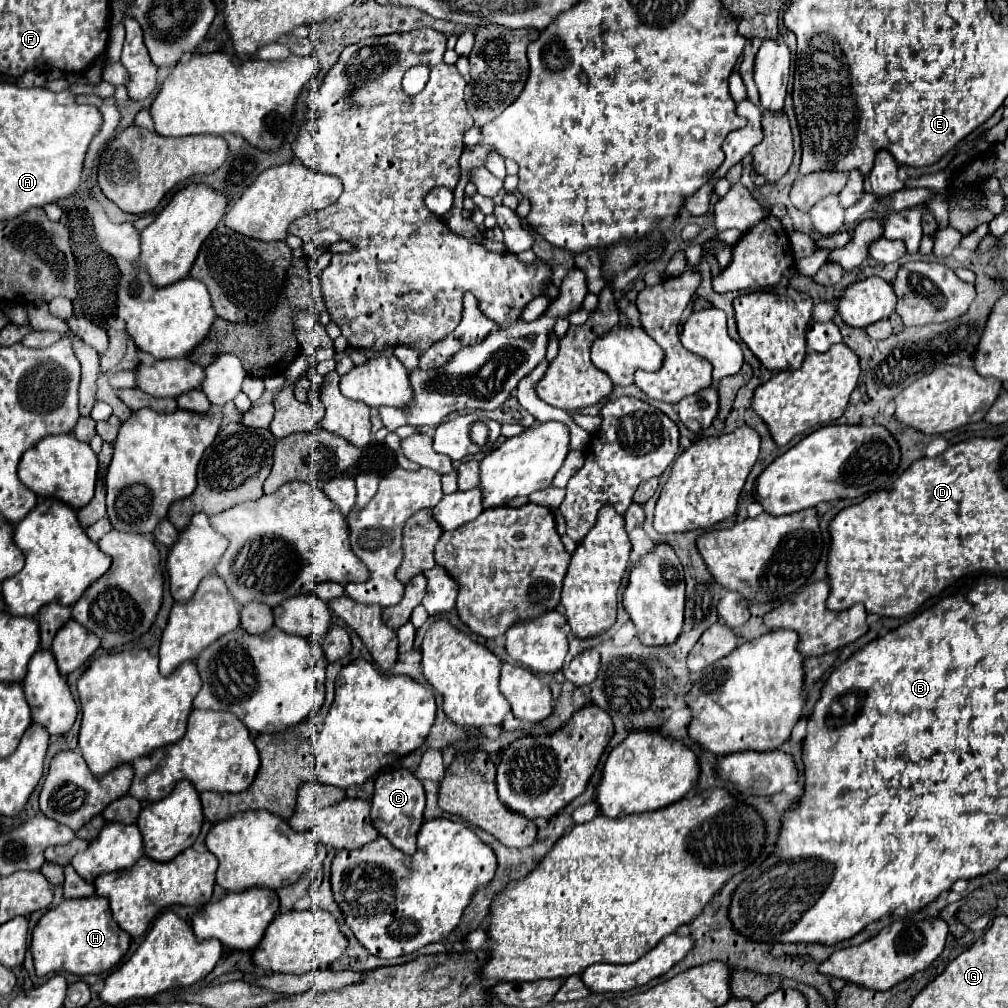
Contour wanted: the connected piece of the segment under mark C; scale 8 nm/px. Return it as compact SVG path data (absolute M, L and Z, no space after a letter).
M394 768L394 770L384 770L378 774L374 782L374 794L372 794L372 822L380 834L384 834L398 850L412 854L416 848L416 834L422 826L424 818L424 788L422 782L404 768Z

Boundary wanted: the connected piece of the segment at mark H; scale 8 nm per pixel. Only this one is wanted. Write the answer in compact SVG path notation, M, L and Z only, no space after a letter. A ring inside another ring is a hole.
M100 896L62 900L56 908L50 908L34 926L30 952L36 966L36 976L52 976L60 970L84 976L100 974L116 966L128 952L130 936L114 922L110 902Z

